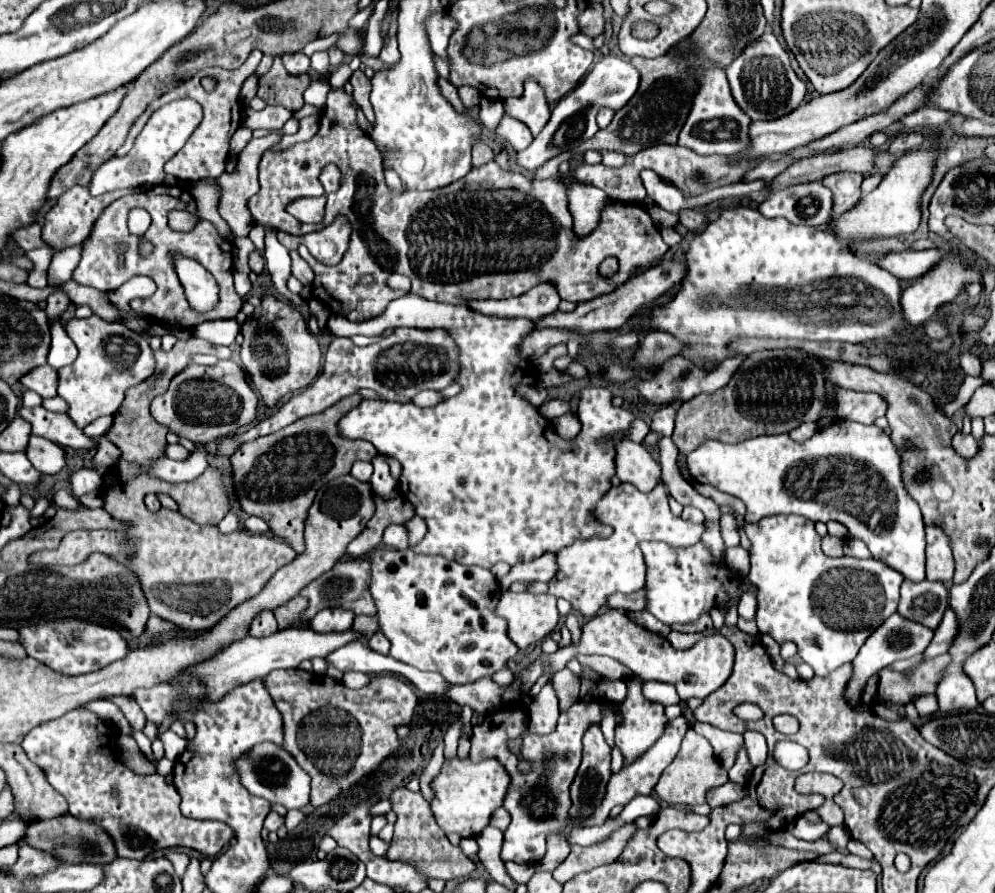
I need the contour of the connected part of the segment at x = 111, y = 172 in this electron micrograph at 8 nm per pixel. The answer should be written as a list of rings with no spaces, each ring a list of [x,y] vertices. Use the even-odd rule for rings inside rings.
[[[176,100],[160,110],[156,110],[150,120],[146,122],[144,130],[140,132],[134,148],[122,156],[122,158],[112,158],[100,166],[90,182],[90,194],[100,196],[104,192],[114,192],[122,188],[136,188],[142,184],[156,186],[162,184],[164,180],[164,164],[188,142],[192,132],[200,126],[202,122],[202,106],[196,100]]]

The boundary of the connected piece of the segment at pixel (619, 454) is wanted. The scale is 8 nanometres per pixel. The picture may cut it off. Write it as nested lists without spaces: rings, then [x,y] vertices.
[[[622,440],[616,446],[616,476],[622,482],[636,484],[638,490],[652,490],[660,482],[660,464],[648,454],[642,444]]]

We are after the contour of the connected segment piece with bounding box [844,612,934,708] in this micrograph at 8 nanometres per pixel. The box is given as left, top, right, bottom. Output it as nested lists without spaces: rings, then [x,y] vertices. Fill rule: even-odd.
[[[898,612],[892,614],[892,618],[886,618],[884,624],[878,626],[878,628],[868,636],[868,642],[864,642],[864,646],[860,648],[858,656],[856,656],[854,662],[852,662],[854,672],[852,672],[852,676],[850,676],[848,684],[846,684],[846,692],[844,692],[846,704],[848,704],[850,708],[852,708],[852,706],[860,706],[860,704],[862,704],[862,694],[864,694],[866,682],[870,680],[872,674],[876,674],[878,670],[882,670],[882,668],[886,668],[886,666],[890,666],[890,664],[896,662],[896,660],[904,660],[904,658],[908,660],[908,658],[914,658],[914,656],[922,654],[922,652],[928,648],[932,636],[934,636],[934,630],[930,630],[930,628],[918,624],[918,622],[912,622],[912,620],[908,620],[908,618],[902,618]]]

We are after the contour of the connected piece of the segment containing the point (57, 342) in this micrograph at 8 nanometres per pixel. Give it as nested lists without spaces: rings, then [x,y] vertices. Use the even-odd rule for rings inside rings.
[[[56,320],[52,326],[52,344],[48,354],[48,364],[52,364],[56,370],[62,366],[68,366],[76,360],[76,346],[68,338],[66,330],[62,328],[62,322]]]

